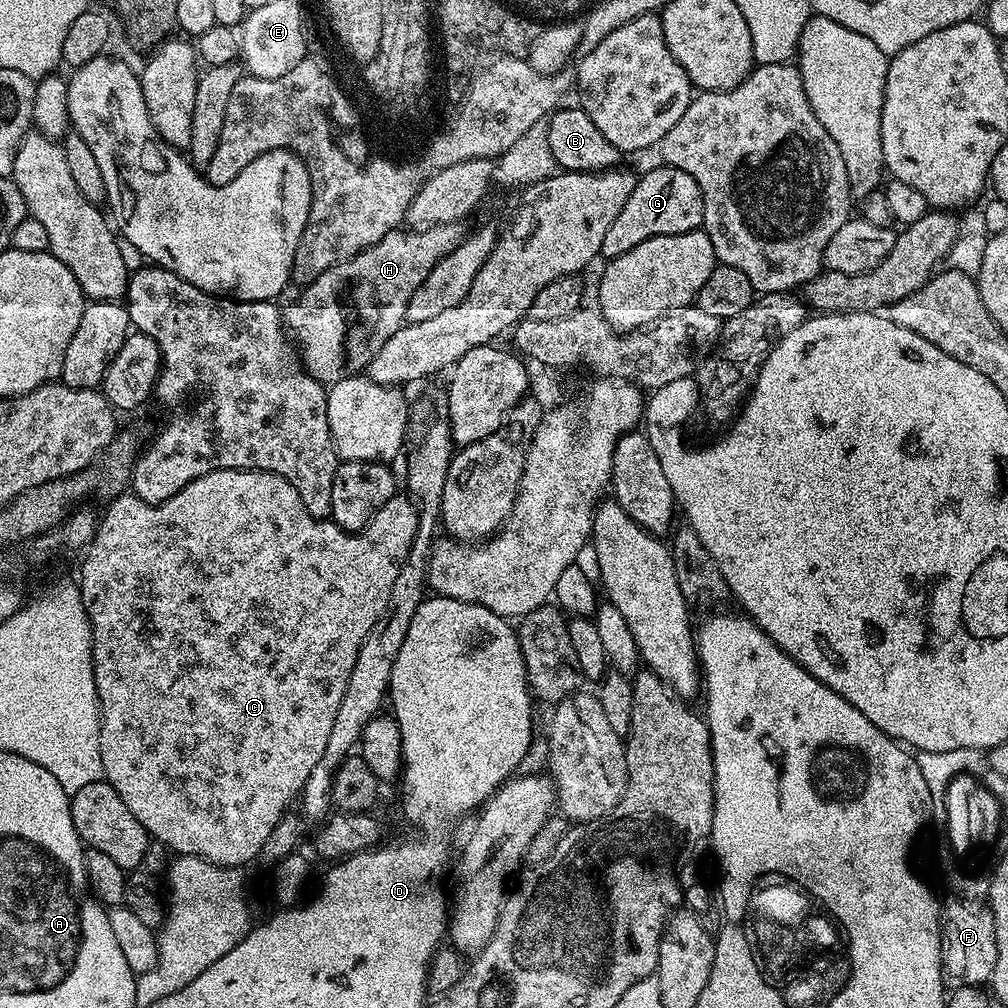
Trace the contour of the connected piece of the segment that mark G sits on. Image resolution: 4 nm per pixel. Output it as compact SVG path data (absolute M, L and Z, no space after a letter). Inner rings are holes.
M659 167L637 179L634 194L626 198L622 214L614 218L614 226L610 226L610 230L606 230L606 238L602 238L601 257L621 256L626 250L646 242L652 236L673 236L683 232L695 232L703 225L704 203L698 182L694 182L690 174L677 168Z

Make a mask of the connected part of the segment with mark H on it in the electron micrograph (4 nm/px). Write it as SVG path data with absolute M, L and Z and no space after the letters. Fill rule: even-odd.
M457 222L455 224L435 224L429 228L408 230L412 232L404 232L405 230L385 232L381 240L369 243L369 248L362 249L357 256L352 256L348 261L345 259L343 262L330 266L325 272L318 274L318 278L314 278L310 283L303 285L297 302L289 308L283 309L282 315L285 329L290 333L295 347L298 349L298 356L302 361L304 371L310 373L314 379L319 380L325 386L337 384L339 380L345 380L348 376L363 373L368 367L370 358L374 358L374 354L378 354L378 350L382 350L382 346L390 338L390 334L394 334L398 329L404 327L408 315L408 303L410 298L414 298L414 290L418 290L418 286L422 286L422 282L426 282L426 278L432 273L434 266L439 260L446 258L446 254L453 252L466 239L466 228L464 232L464 227L463 223Z

